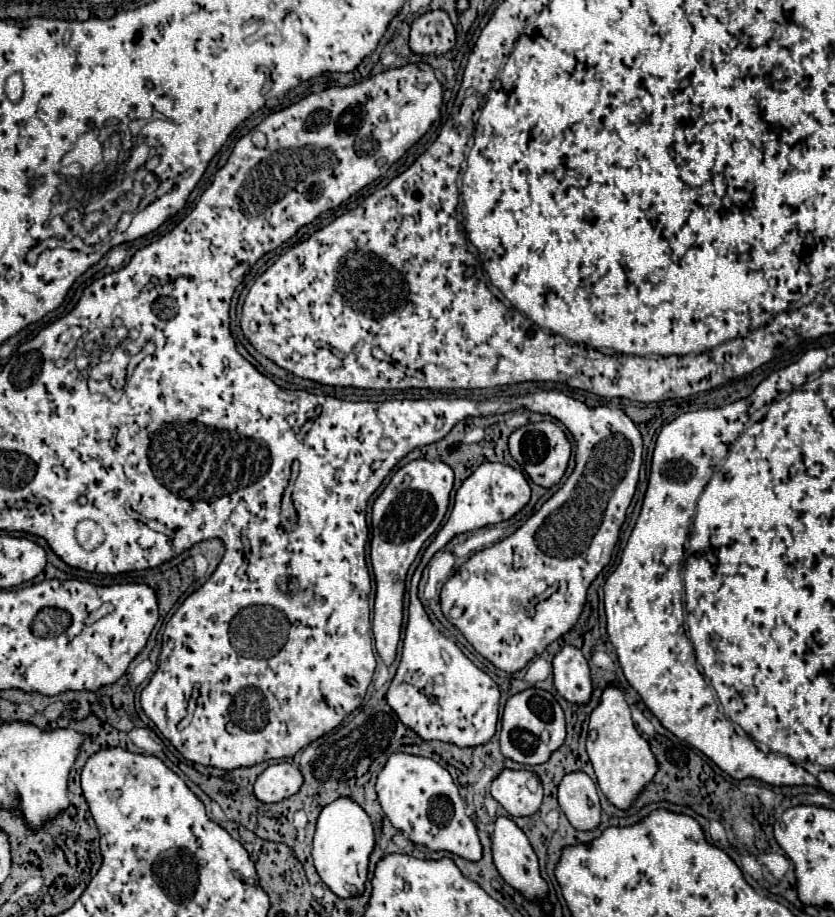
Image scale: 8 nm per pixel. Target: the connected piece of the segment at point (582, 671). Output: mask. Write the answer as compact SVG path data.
M562 647L552 661L554 685L558 693L576 705L586 705L592 697L592 677L588 661L576 647Z

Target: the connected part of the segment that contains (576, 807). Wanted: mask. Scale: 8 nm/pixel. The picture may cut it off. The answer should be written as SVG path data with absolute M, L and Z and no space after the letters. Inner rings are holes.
M568 773L562 779L558 785L558 803L574 829L592 831L600 825L600 799L594 781L586 773Z

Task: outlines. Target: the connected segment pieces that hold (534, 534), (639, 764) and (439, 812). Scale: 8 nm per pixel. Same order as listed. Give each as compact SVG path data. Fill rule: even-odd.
M556 390L538 391L536 395L530 395L530 401L524 397L512 397L500 401L498 413L512 411L512 409L538 411L542 415L566 423L566 429L572 431L576 441L576 467L572 475L566 479L566 483L560 487L560 491L556 491L540 507L540 511L534 513L514 535L506 537L504 541L484 551L474 553L446 581L440 593L440 605L444 617L462 631L462 635L472 643L472 647L498 669L506 673L516 673L524 669L534 657L538 657L552 641L558 641L574 627L586 605L586 597L582 595L586 595L590 583L610 563L612 549L618 541L620 527L626 519L626 511L630 507L630 501L638 485L638 471L642 465L642 435L634 425L634 421L622 409L610 409L606 405L589 407L582 401ZM550 585L558 585L560 597L548 597L546 601L548 611L542 611L540 605L532 607L532 601L540 593L544 593Z
M616 687L604 689L600 705L590 715L590 729L592 733L588 737L586 747L598 779L598 787L614 807L626 811L632 807L632 803L638 799L644 787L654 779L660 765L648 741L644 741L642 735L638 733L630 715L630 707L620 689Z
M394 753L376 781L378 801L390 823L408 835L414 845L428 847L430 851L450 851L466 861L482 859L482 845L476 825L466 813L466 805L454 785L450 773L436 761L406 753Z

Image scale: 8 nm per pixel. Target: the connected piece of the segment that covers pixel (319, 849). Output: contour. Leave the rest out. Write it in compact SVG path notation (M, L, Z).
M342 797L322 809L318 823L316 823L312 857L314 857L314 867L320 879L330 887L334 895L348 899L350 897L348 889L358 889L358 893L364 893L374 843L376 841L374 841L372 821L364 813L364 809L352 799Z

